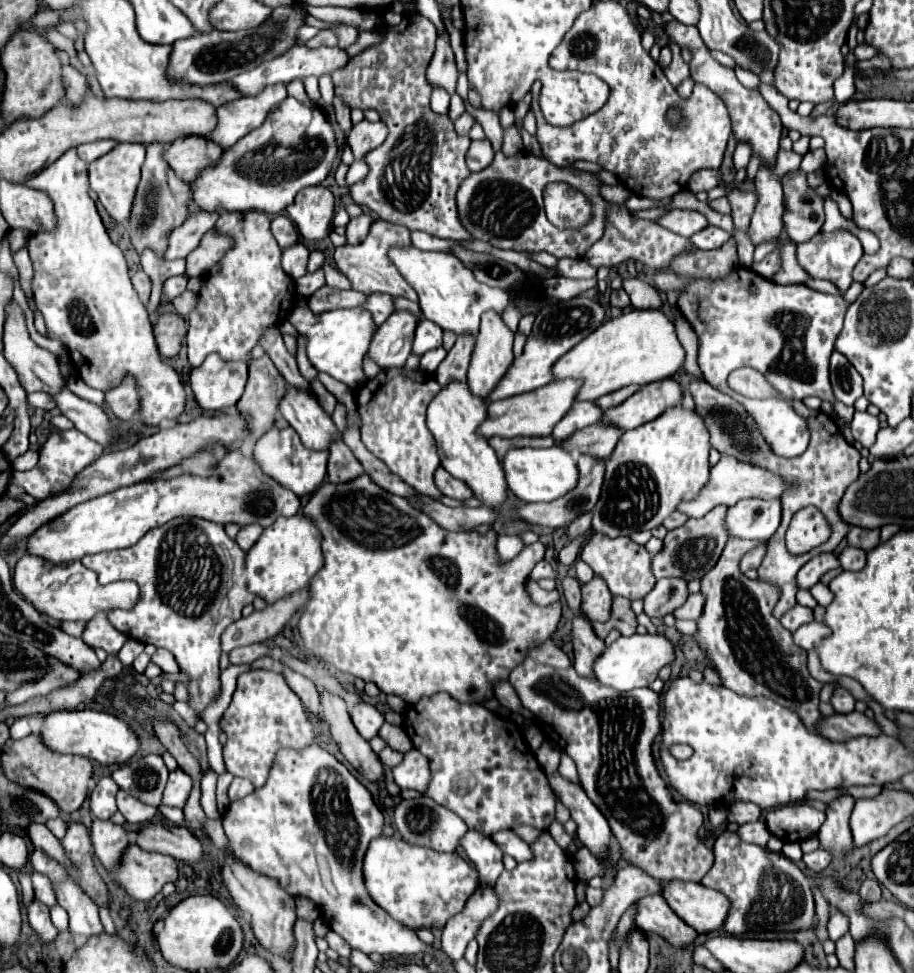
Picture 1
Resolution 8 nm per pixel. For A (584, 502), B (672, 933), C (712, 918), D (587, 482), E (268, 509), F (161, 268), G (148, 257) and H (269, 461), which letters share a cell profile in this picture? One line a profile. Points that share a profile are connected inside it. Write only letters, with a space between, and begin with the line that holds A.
A D
B
C
E
F G
H

